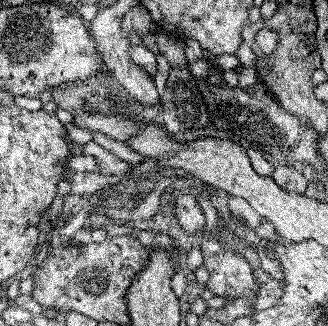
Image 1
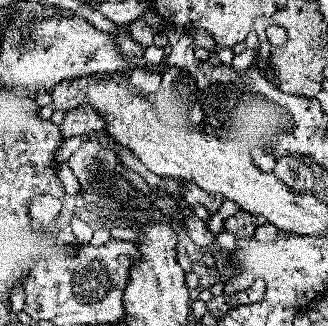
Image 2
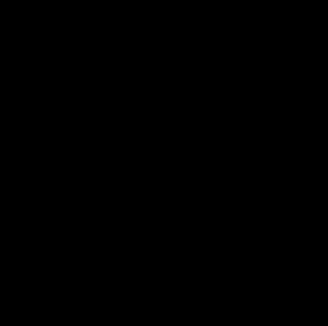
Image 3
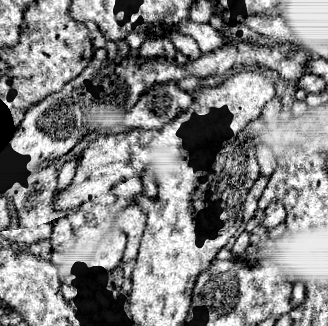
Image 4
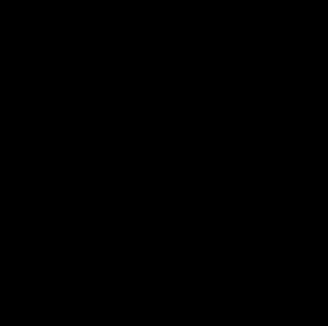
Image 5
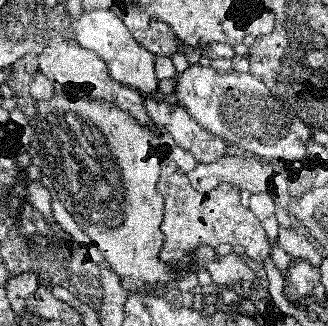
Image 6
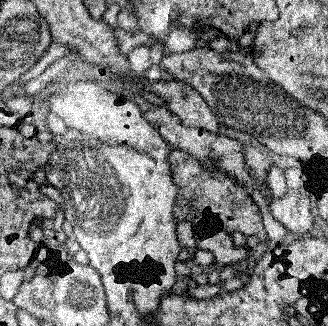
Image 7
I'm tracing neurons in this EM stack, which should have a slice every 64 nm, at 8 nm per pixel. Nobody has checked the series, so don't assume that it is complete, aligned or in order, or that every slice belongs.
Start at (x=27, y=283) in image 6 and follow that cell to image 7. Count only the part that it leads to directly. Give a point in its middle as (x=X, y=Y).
(x=10, y=282)

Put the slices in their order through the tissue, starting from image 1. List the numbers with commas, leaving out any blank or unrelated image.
1, 2, 4, 7, 6

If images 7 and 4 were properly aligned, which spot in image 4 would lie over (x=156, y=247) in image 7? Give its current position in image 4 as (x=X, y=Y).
(x=153, y=271)

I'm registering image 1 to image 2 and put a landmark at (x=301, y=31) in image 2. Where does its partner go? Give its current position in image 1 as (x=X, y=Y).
(x=288, y=31)

